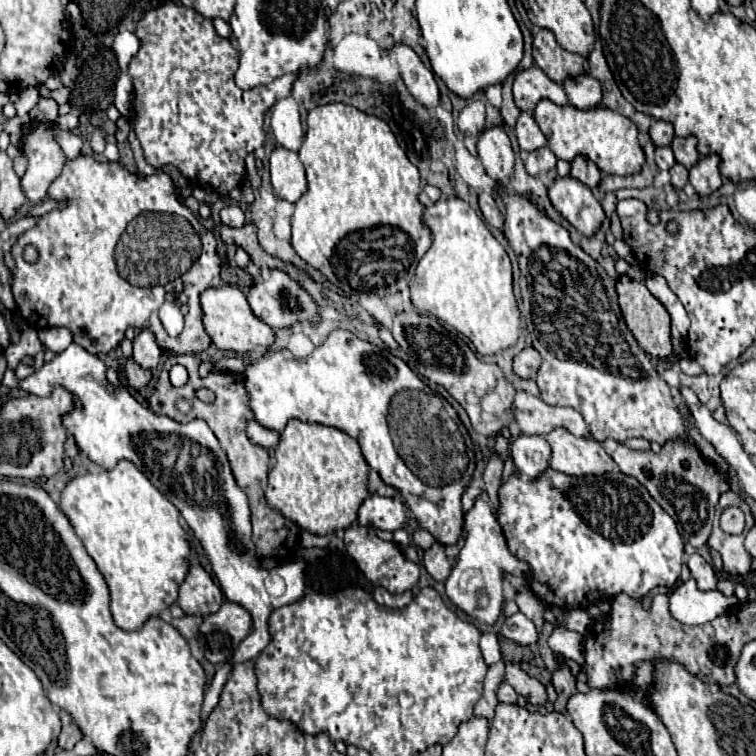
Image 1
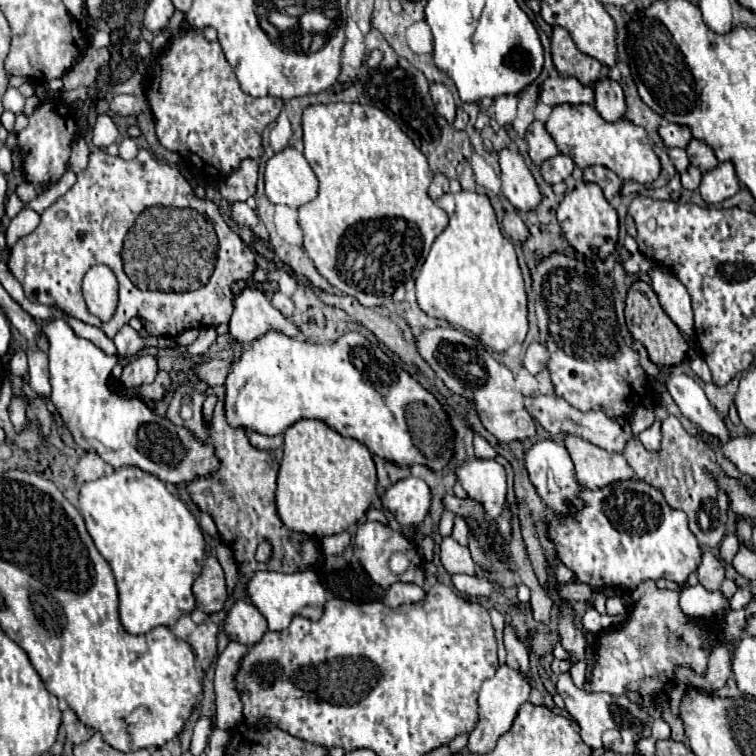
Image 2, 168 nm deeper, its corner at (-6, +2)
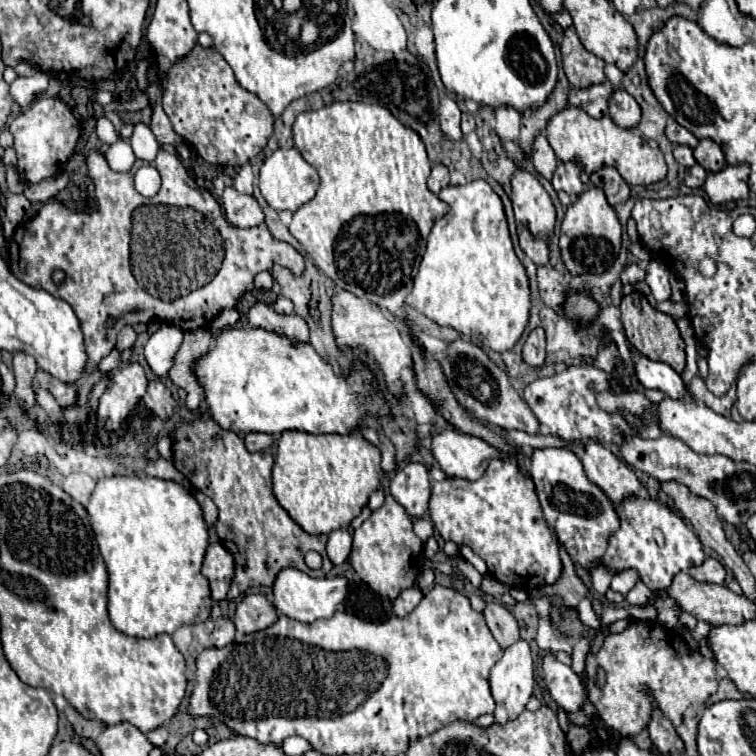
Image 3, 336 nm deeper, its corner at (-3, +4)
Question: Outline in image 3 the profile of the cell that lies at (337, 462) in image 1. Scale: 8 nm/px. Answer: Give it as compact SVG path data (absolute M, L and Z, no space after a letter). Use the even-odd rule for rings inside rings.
M287 430L277 442L277 456L273 466L273 494L287 514L309 534L329 534L337 528L347 528L355 516L367 506L369 496L379 488L381 452L369 444L361 434L309 434L301 430Z

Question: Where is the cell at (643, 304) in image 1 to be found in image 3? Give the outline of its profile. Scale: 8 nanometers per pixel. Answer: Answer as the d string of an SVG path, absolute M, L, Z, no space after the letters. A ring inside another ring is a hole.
M633 292L629 296L625 296L621 300L621 322L625 326L625 334L631 346L635 346L641 354L645 354L649 360L657 360L657 362L665 362L669 364L677 374L681 374L685 370L685 344L683 338L677 330L675 320L669 314L661 314L657 312L649 300L639 294Z

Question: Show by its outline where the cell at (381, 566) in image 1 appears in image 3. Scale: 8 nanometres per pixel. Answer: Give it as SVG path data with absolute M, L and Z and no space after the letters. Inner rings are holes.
M385 490L385 504L371 514L355 532L353 532L353 552L351 566L357 576L369 584L381 596L395 600L405 588L411 588L417 578L417 562L423 552L423 542L413 532L413 520L405 508Z

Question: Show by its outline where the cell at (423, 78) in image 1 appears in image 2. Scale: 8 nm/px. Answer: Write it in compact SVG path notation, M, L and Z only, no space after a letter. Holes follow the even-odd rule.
M432 82L430 84L430 94L432 94L432 100L436 104L436 112L440 112L448 122L454 122L456 104L454 104L454 98L452 98L450 90L444 84Z

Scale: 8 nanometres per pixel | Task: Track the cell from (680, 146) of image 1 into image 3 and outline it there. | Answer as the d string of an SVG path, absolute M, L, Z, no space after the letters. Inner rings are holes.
M701 140L699 146L693 150L697 164L705 166L707 172L719 172L721 168L727 166L725 154L721 150L721 146L713 140Z

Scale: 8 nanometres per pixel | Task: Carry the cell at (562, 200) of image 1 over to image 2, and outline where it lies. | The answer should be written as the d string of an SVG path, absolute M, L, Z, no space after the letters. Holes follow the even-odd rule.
M584 182L576 186L572 192L566 192L558 206L558 222L562 228L562 236L576 252L592 260L604 260L614 252L616 240L618 240L618 214L608 204L598 184Z

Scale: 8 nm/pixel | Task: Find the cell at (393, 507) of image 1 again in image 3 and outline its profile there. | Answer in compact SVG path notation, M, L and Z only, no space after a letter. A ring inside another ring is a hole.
M409 462L391 480L391 494L409 516L423 516L431 498L429 470L419 462Z

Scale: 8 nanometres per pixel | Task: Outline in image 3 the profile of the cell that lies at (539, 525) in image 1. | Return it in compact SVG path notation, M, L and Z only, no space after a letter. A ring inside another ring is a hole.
M633 496L615 508L621 518L621 528L609 538L609 548L601 558L605 566L615 570L635 568L647 588L653 592L663 592L669 588L669 582L673 582L673 574L703 564L705 552L697 534L667 506Z

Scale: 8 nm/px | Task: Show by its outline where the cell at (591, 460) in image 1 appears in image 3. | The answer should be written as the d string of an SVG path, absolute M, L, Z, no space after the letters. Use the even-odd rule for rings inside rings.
M585 442L581 462L585 466L587 478L595 482L615 504L635 496L641 488L635 470L619 460L611 450L603 448L599 442Z

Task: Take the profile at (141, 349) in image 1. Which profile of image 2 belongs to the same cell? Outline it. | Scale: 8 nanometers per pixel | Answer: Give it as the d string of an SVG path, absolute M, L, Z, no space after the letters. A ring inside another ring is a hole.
M140 352L136 354L122 370L122 384L128 388L140 386L140 384L150 384L156 378L158 372L158 360L150 352Z

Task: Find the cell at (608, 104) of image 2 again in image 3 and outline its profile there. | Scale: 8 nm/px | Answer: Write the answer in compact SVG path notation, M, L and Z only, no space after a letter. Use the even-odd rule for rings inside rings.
M615 90L609 100L609 116L621 128L635 128L641 120L641 108L633 96L625 90Z

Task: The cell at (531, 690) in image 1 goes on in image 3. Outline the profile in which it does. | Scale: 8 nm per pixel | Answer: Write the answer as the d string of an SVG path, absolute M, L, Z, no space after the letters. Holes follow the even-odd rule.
M487 602L485 610L483 610L483 616L485 616L485 622L487 622L491 634L495 636L495 640L503 648L507 648L513 642L517 642L517 638L519 638L519 624L513 618L513 614L507 608L503 608L503 604Z

